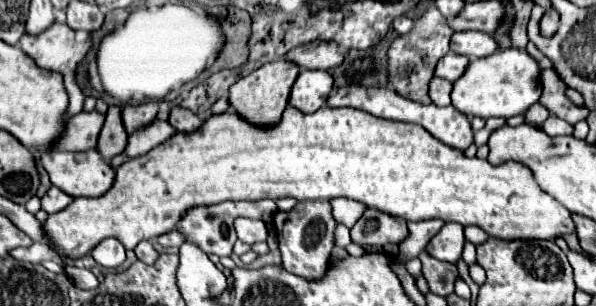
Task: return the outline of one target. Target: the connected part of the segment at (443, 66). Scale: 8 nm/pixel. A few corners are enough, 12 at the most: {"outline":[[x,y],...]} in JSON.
{"outline":[[448,52],[434,76],[454,82],[464,74],[468,58]]}

